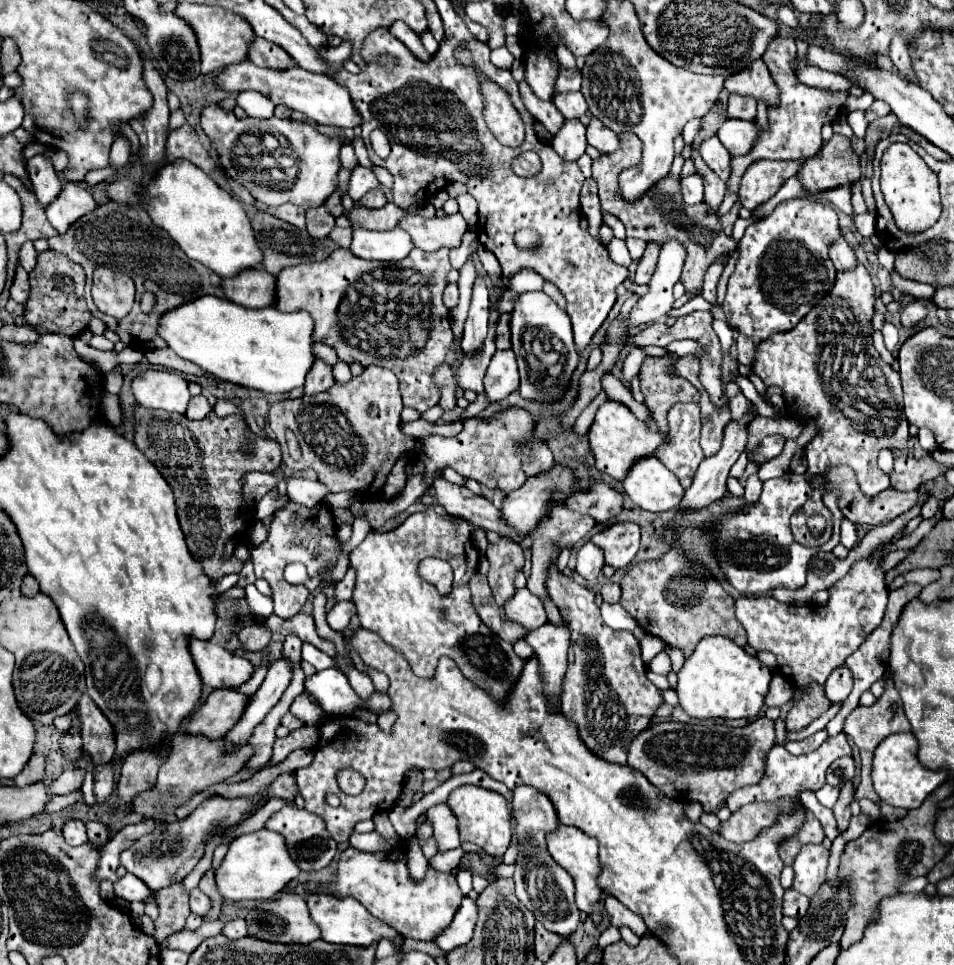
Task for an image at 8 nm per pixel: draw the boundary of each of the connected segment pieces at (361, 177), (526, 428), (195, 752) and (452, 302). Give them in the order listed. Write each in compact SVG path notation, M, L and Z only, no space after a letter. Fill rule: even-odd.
M356 166L356 168L352 170L348 194L350 194L352 200L360 200L366 192L376 190L378 186L380 186L380 182L378 182L378 178L374 176L372 170L368 170L368 168L364 168L364 166Z
M510 408L494 420L470 418L464 422L464 430L454 438L432 434L420 442L422 444L420 458L424 458L426 464L424 481L430 484L434 480L436 470L450 466L458 474L474 478L476 482L488 488L500 488L502 492L512 492L526 482L526 476L520 468L520 456L516 452L520 444L526 444L530 440L530 436L532 436L532 418L522 408Z
M176 734L172 740L172 748L168 758L164 760L164 764L160 766L158 772L158 782L152 790L142 792L136 802L134 802L134 812L144 814L144 816L154 816L160 812L166 814L174 814L174 810L182 804L186 804L196 792L202 792L204 788L216 784L216 782L224 782L226 778L238 774L246 762L250 760L250 756L254 754L250 744L242 744L242 746L234 746L232 750L226 748L226 740L218 738L218 740L208 740L206 736L194 736L194 734Z
M448 284L444 290L444 304L448 310L452 310L458 304L458 286L456 284Z

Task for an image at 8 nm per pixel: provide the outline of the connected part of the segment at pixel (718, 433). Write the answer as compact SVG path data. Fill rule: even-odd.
M700 394L700 418L702 418L702 432L700 432L700 446L704 456L714 456L722 444L722 430L730 420L728 404L724 406L726 412L714 410L708 394Z

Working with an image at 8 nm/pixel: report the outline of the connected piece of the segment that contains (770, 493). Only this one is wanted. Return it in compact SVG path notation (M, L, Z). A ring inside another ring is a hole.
M786 472L780 478L766 480L762 488L762 496L756 504L744 506L742 512L724 516L722 524L714 528L716 538L716 556L730 584L742 594L766 594L774 588L790 588L798 590L806 584L808 562L818 550L834 550L840 542L840 524L834 520L834 534L830 538L828 548L806 548L800 546L790 532L792 514L804 506L812 488L804 476L794 472ZM794 542L794 544L792 544Z

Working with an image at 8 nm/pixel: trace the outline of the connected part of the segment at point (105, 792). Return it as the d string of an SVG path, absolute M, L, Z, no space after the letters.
M110 764L96 766L96 778L94 778L94 796L98 804L106 804L112 790L114 790L114 770Z

